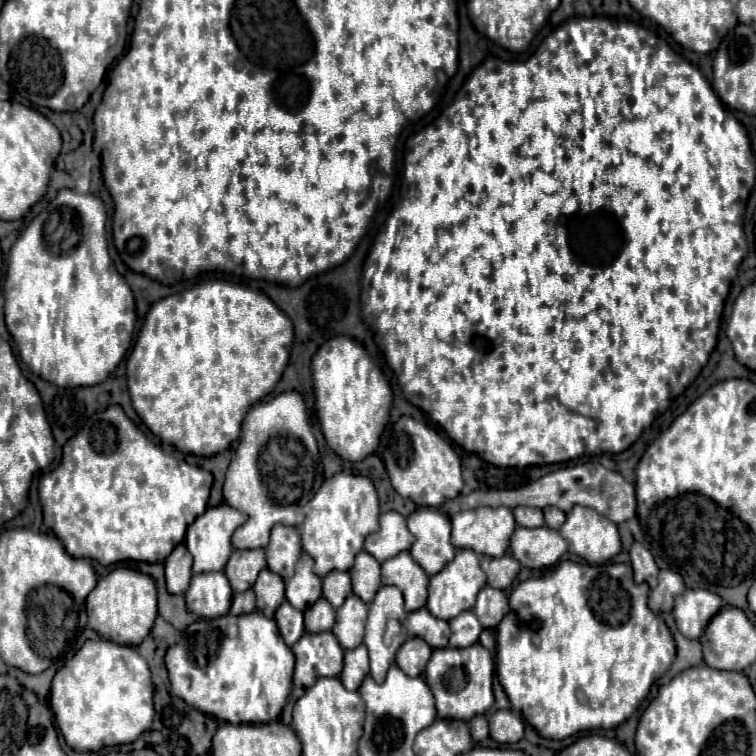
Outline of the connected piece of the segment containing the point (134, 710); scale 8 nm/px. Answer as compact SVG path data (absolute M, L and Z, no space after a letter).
M88 640L54 676L50 708L66 744L78 752L134 742L154 718L154 686L146 660L134 646Z

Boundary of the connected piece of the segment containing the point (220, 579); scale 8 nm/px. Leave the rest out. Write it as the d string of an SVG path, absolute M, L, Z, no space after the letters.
M224 572L194 574L186 590L186 606L202 618L218 618L228 614L232 602L232 588Z

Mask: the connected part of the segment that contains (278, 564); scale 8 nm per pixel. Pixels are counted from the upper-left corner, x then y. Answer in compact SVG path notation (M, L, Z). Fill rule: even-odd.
M276 524L270 534L270 542L266 546L266 560L268 568L276 574L280 574L284 580L292 578L296 562L302 554L300 546L300 534L294 526Z

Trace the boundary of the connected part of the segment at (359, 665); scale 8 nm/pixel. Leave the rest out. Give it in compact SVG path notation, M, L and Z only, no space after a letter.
M364 644L356 646L356 650L344 652L344 670L340 674L342 684L348 690L358 690L360 682L368 674L368 650Z

